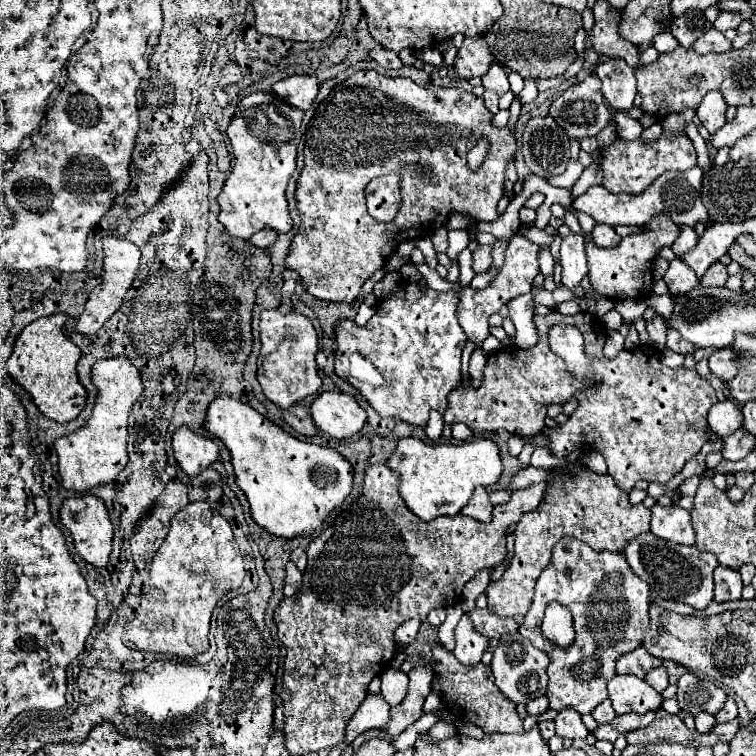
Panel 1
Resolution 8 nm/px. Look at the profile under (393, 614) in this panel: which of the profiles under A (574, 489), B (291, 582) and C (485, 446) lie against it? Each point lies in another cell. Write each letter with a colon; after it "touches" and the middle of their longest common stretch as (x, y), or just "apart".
A: touches (537, 506)
B: touches (299, 587)
C: touches (408, 507)

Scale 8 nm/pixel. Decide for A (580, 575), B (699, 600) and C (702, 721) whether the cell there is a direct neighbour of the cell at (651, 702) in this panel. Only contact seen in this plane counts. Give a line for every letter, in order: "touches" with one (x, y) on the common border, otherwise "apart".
A: touches (607, 686)
B: apart
C: apart

